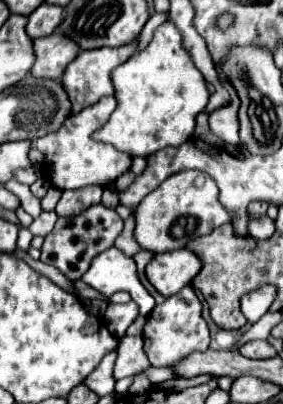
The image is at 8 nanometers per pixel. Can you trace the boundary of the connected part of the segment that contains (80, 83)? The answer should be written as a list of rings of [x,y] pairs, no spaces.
[[[133,41],[129,45],[121,45],[121,47],[101,47],[101,49],[93,49],[93,51],[81,51],[77,55],[77,59],[73,59],[73,63],[69,63],[69,67],[65,69],[65,75],[61,77],[61,85],[65,87],[65,93],[69,95],[69,101],[73,103],[71,115],[97,103],[105,95],[113,95],[111,71],[117,65],[125,63],[135,53],[135,49],[137,49],[137,41]]]

